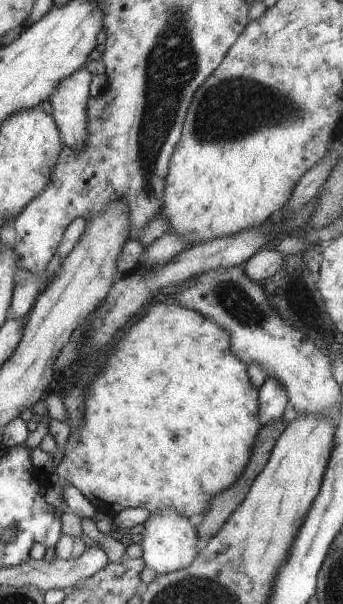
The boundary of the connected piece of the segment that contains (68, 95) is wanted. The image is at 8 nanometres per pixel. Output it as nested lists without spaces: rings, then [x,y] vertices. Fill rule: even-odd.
[[[82,67],[59,82],[49,100],[63,146],[74,151],[80,151],[87,139],[87,108],[92,77],[93,74]]]

